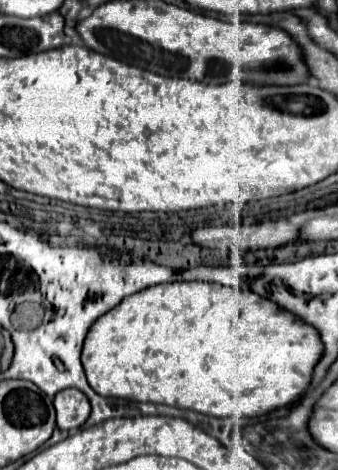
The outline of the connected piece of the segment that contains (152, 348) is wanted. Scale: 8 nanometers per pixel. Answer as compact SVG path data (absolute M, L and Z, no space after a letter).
M190 281L190 283L162 283L156 287L142 289L136 295L130 295L128 299L122 299L118 307L110 309L104 317L98 317L82 345L82 365L84 373L88 377L90 387L102 395L102 397L120 397L120 399L130 399L130 401L148 401L148 403L164 403L170 407L180 407L180 409L192 409L204 415L212 417L258 417L264 415L280 405L288 405L300 395L310 379L312 379L312 367L318 363L322 357L322 341L318 337L318 331L300 319L296 319L292 313L286 309L278 307L276 303L270 303L256 293L248 291L238 291L232 287L216 285L216 283L204 283L204 281Z

